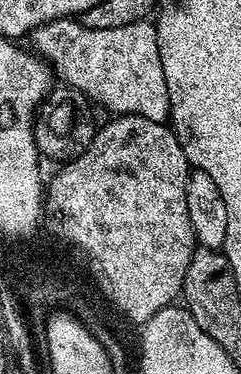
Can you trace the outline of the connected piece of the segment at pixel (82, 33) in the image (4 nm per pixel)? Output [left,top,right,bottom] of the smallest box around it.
[28,17,170,122]

